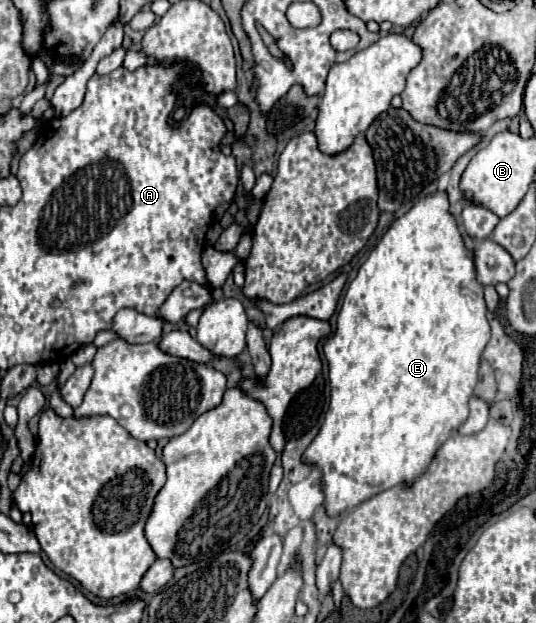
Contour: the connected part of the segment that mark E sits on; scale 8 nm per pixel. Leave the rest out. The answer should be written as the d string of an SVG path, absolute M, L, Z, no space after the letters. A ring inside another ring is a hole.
M436 191L426 197L422 197L408 213L404 213L400 219L396 219L390 229L384 233L380 243L372 249L366 263L358 269L356 279L348 285L348 291L344 295L340 313L338 313L338 329L336 333L324 343L324 355L330 369L330 409L326 413L326 421L316 435L316 439L310 443L302 459L306 463L318 465L322 469L322 481L326 491L326 513L328 515L340 515L348 509L360 505L362 501L370 499L372 495L394 487L400 481L412 481L420 473L426 471L428 463L432 461L438 447L452 435L452 429L458 429L466 415L468 415L468 399L472 397L474 385L478 381L478 365L482 351L486 343L490 341L490 325L486 319L486 303L484 303L484 287L476 279L476 267L474 267L474 251L466 249L460 227L456 217L450 213L450 201L446 191Z

